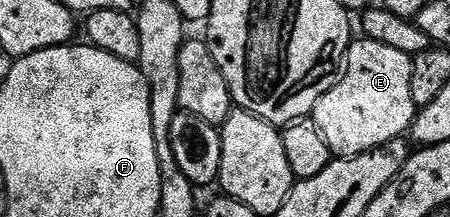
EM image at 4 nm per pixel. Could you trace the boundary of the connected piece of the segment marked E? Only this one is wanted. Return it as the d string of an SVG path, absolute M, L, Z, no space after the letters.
M354 39L349 46L349 55L345 58L343 71L333 89L319 102L313 111L312 120L317 123L323 138L327 138L327 146L334 157L348 158L370 152L372 148L383 146L387 142L404 137L412 129L413 119L418 114L417 103L411 98L411 66L413 57L403 54L403 50L394 50L391 46L383 46L383 42Z

